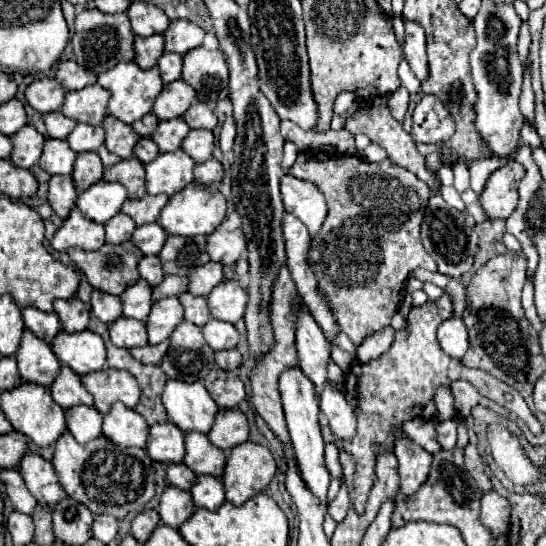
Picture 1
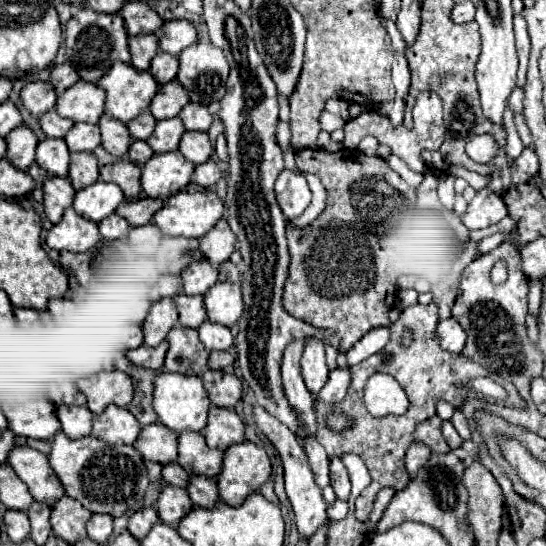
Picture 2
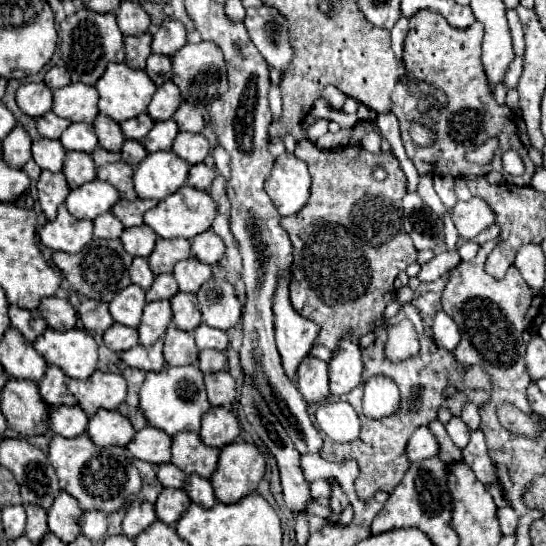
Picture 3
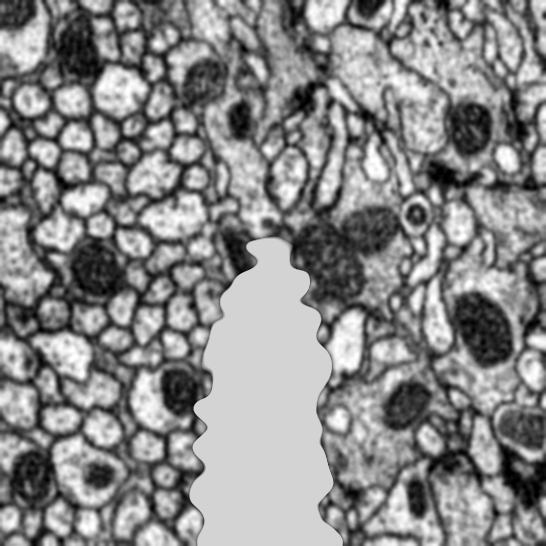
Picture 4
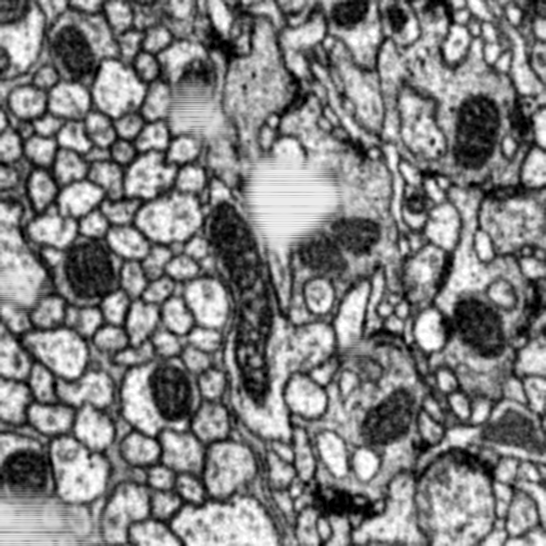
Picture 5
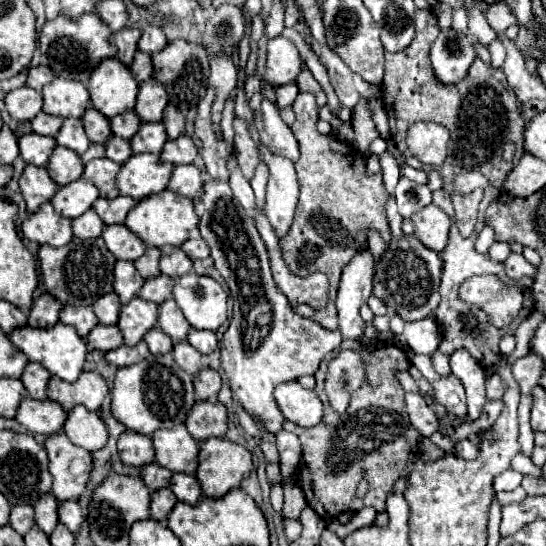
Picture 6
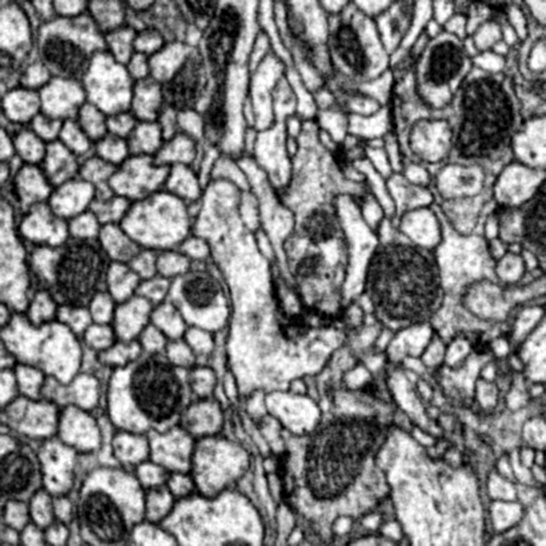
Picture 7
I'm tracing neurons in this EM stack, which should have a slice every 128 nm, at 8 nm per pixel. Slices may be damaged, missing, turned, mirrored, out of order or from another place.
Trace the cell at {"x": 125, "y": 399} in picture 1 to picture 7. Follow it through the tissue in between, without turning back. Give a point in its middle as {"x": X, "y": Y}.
{"x": 84, "y": 391}

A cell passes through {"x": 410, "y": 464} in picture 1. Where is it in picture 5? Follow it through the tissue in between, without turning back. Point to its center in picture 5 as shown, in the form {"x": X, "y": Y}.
{"x": 432, "y": 432}

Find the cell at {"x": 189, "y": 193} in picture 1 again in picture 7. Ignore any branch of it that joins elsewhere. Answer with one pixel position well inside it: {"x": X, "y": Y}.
{"x": 160, "y": 223}

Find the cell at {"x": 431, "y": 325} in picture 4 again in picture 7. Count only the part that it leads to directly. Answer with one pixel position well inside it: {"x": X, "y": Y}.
{"x": 410, "y": 343}

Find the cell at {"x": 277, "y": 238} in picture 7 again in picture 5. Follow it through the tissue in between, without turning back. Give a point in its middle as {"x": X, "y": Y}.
{"x": 256, "y": 85}

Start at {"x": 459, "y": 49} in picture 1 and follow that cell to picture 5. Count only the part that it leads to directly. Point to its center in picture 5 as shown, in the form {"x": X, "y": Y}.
{"x": 475, "y": 110}

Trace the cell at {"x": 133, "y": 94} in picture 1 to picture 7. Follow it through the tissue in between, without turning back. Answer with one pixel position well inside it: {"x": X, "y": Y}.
{"x": 109, "y": 86}

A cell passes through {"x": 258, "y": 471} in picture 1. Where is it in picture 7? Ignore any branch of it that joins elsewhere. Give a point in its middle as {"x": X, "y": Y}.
{"x": 218, "y": 462}

